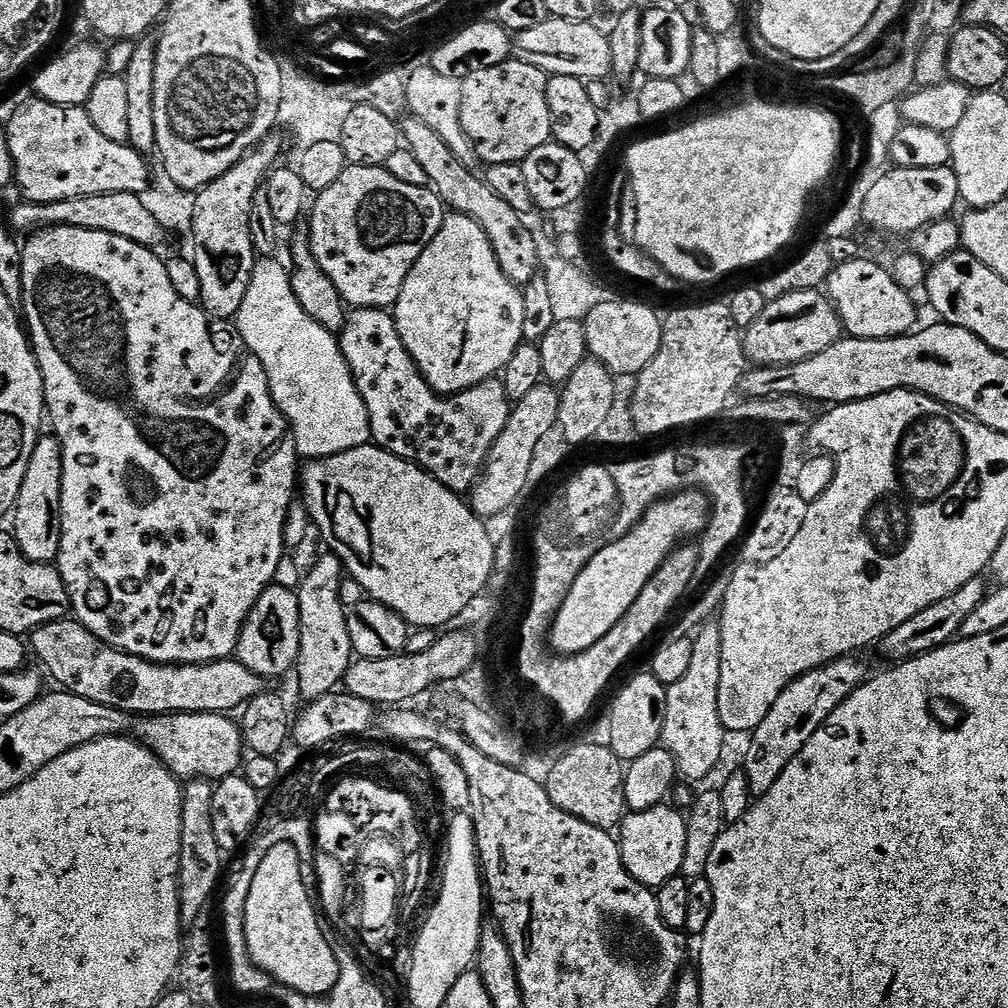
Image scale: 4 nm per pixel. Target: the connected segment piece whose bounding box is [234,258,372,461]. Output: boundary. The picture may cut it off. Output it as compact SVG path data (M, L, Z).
M264 258L257 263L246 298L242 298L242 306L235 314L234 328L244 339L244 345L256 355L258 362L262 362L262 370L266 370L272 401L288 422L297 457L309 461L323 460L325 456L337 456L369 443L372 439L370 418L340 349L339 339L302 310L291 288L289 269L284 269L277 260Z

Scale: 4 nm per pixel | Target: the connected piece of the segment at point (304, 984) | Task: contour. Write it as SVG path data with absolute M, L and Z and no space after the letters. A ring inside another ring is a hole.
M294 845L270 846L248 891L244 907L244 937L248 943L248 952L252 955L252 963L272 977L277 985L292 988L304 996L322 997L337 982L339 964L336 961L336 948L328 945L329 937L318 930L318 908L308 901L308 891L310 888L305 883L305 869Z

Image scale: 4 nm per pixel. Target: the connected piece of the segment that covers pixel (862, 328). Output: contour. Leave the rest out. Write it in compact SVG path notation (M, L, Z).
M859 258L835 265L828 275L826 295L831 307L840 315L843 331L848 336L881 340L909 335L917 327L913 297L894 282L887 267L882 268L872 260Z

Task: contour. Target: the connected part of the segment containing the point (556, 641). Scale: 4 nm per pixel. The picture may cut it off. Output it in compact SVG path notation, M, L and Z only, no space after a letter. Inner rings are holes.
M685 490L652 505L644 513L644 517L621 540L616 540L602 550L598 550L598 554L594 554L594 558L590 558L590 562L580 571L574 586L568 591L564 601L559 604L556 617L550 622L550 628L552 628L551 651L561 657L577 656L580 652L590 650L590 646L594 646L594 642L598 642L598 638L606 638L606 634L610 634L610 630L614 630L614 626L618 626L618 622L626 614L626 610L630 610L630 606L634 606L634 602L638 598L638 594L642 594L646 582L650 582L650 578L654 578L656 571L668 561L669 554L676 551L678 542L691 541L688 539L698 535L707 526L708 520L710 524L709 497L700 490Z

